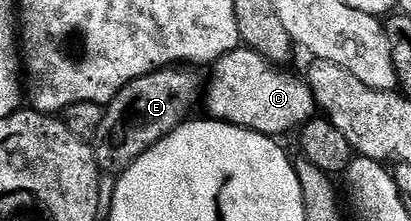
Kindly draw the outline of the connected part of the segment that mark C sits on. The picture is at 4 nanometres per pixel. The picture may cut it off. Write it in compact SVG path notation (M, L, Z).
M241 44L234 52L223 54L216 63L212 79L207 79L206 89L202 94L203 109L208 109L207 117L217 122L228 122L231 126L241 126L247 130L253 130L259 134L264 134L267 138L279 139L280 134L288 134L299 131L301 126L305 126L310 119L317 117L318 107L312 89L308 87L307 81L303 77L295 78L292 74L287 74L284 68L277 68L273 63L265 60L258 52L248 49Z

